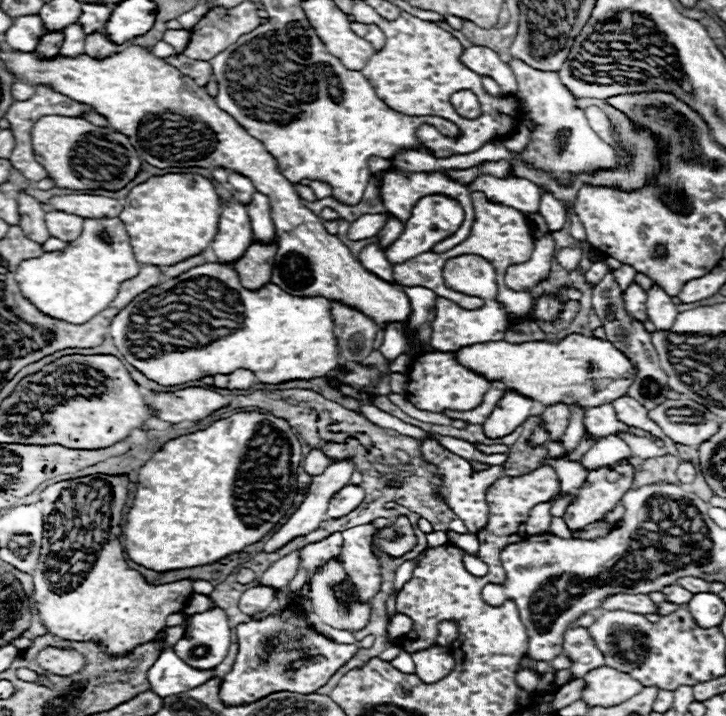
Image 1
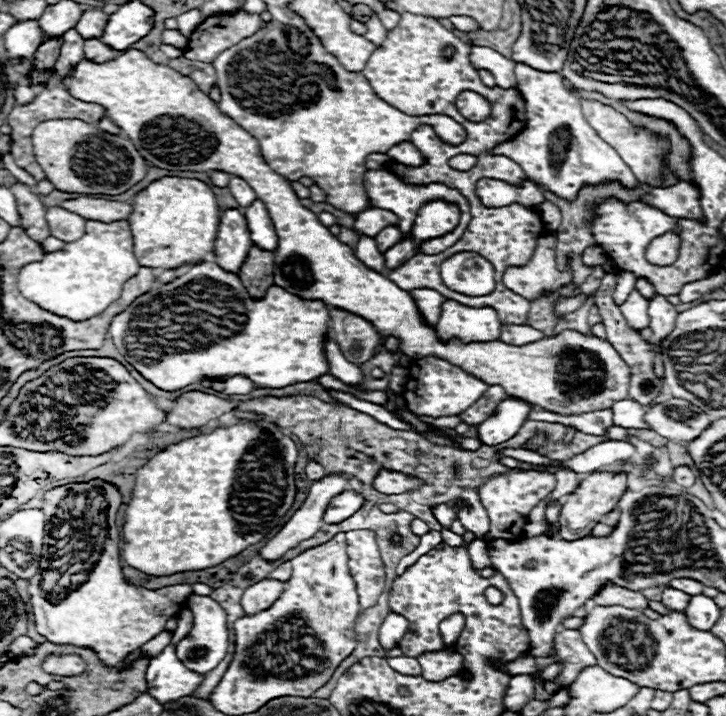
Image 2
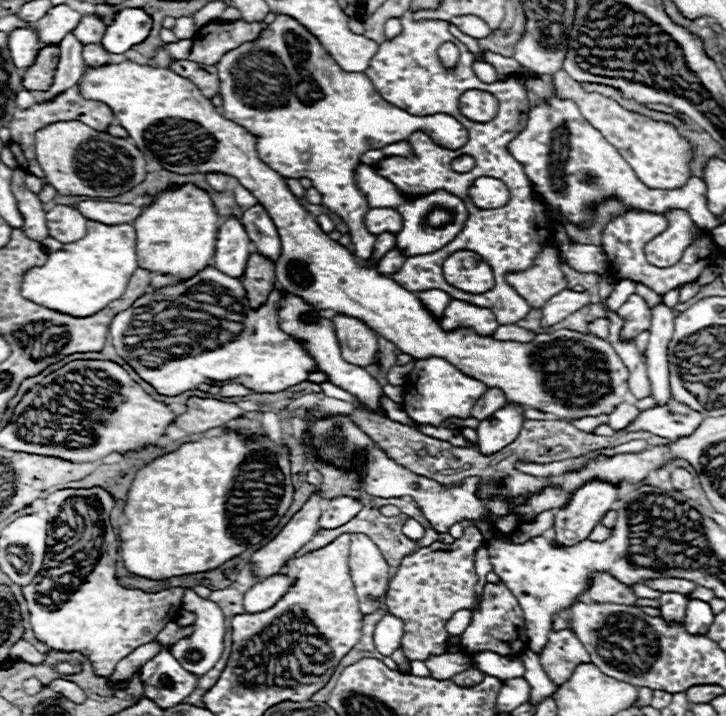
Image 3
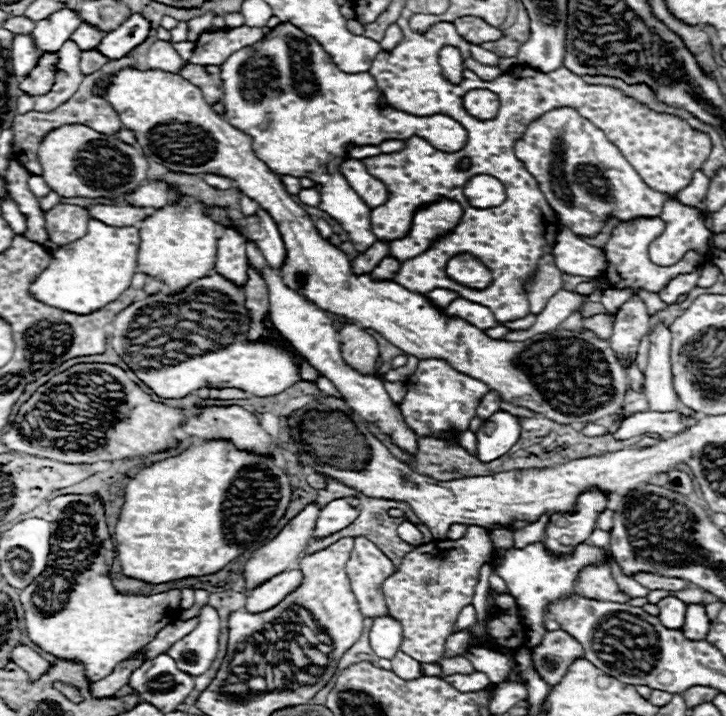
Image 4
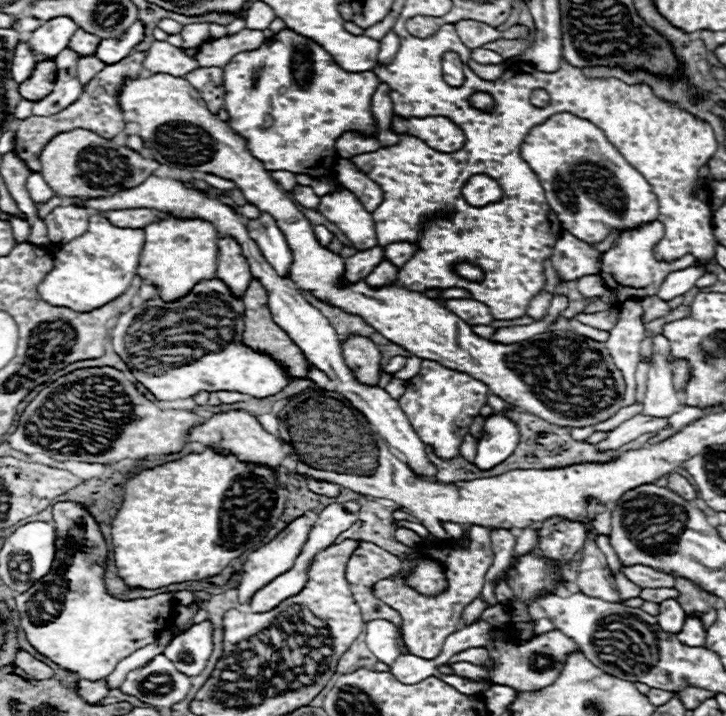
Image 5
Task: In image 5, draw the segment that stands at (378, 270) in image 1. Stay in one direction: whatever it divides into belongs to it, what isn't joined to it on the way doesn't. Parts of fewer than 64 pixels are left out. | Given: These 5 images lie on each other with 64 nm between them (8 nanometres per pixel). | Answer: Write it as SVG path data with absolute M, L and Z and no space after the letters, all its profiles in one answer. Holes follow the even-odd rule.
M282 30L280 34L276 34L274 38L270 38L268 42L264 42L262 48L258 48L254 52L242 52L242 54L234 56L234 60L224 68L224 88L226 88L224 108L230 114L230 128L234 128L234 132L238 132L242 138L246 138L252 156L258 158L264 164L266 170L288 170L288 172L294 172L294 174L308 174L312 178L322 178L322 176L330 176L332 174L330 166L334 164L334 156L336 156L336 152L334 152L334 140L342 132L348 132L350 128L354 128L358 132L368 132L368 134L376 136L376 124L372 120L370 100L372 100L372 94L374 94L378 82L380 80L376 78L374 72L346 72L346 70L342 70L334 62L334 58L320 44L314 44L314 40L298 36L296 32L290 32L290 30ZM394 116L392 124L396 134L402 132L412 132L420 140L424 140L430 148L436 148L440 152L454 152L462 148L464 144L464 132L448 118L444 116L434 116L434 118L410 118L402 120ZM340 186L338 192L324 196L318 212L324 214L332 224L336 224L356 250L370 250L378 244L372 214L362 208L358 198L350 190Z

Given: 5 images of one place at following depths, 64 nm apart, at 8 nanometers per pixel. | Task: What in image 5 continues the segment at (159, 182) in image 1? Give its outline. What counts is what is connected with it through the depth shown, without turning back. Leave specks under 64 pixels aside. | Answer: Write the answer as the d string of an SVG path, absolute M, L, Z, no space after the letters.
M168 216L158 224L144 228L146 244L138 264L138 276L158 286L158 296L164 302L174 302L186 296L198 282L216 278L218 264L218 234L204 220L178 220Z

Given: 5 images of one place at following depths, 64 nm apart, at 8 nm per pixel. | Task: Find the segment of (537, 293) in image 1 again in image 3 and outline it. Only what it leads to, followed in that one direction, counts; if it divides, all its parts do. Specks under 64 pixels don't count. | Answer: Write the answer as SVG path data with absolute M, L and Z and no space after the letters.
M530 310L528 316L518 322L518 326L520 326L520 328L526 328L526 330L542 332L542 328L540 328L540 318L542 318L542 310Z

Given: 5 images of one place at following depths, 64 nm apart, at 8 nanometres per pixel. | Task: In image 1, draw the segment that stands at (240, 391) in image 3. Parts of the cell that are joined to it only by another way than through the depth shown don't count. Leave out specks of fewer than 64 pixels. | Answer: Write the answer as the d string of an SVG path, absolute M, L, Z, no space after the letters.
M236 370L228 378L230 378L228 382L230 390L248 390L256 382L256 376L250 370Z

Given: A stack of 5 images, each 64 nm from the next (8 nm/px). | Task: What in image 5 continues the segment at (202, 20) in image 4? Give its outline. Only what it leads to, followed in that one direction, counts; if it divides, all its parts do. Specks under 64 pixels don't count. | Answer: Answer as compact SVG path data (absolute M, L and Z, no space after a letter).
M190 24L182 30L182 48L200 48L210 36L206 36L206 24Z

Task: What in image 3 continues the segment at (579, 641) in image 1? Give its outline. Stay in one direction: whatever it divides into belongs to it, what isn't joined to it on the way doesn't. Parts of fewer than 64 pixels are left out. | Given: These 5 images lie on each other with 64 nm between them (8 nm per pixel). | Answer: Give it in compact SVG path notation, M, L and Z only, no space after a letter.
M570 630L550 632L546 646L538 656L546 676L558 686L570 678L578 664L590 662L590 654Z

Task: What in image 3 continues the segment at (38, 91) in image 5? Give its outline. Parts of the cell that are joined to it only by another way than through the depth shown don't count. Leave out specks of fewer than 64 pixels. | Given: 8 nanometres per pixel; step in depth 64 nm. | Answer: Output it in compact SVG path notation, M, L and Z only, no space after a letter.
M50 46L50 48L40 48L38 52L38 60L32 64L32 68L28 68L24 72L22 78L22 86L26 90L48 90L52 86L52 78L54 78L54 70L58 64L58 46Z

